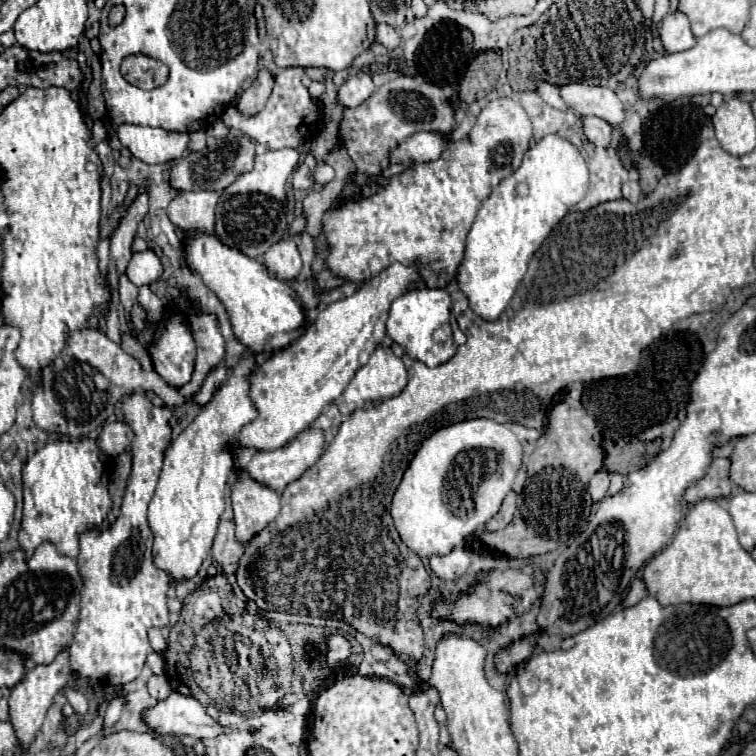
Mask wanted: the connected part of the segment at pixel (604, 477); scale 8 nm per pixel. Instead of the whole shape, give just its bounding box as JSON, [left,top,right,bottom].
[589,470,609,502]

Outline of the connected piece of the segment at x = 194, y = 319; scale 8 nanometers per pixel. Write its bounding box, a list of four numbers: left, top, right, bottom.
[177,314,225,400]

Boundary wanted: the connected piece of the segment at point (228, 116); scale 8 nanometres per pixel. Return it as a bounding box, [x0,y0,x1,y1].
[221,67,317,150]

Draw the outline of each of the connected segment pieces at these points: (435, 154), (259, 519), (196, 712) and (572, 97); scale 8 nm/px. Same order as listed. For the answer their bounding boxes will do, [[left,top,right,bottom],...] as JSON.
[[391,132,449,164],[231,472,281,544],[141,692,229,740],[557,84,625,124]]

